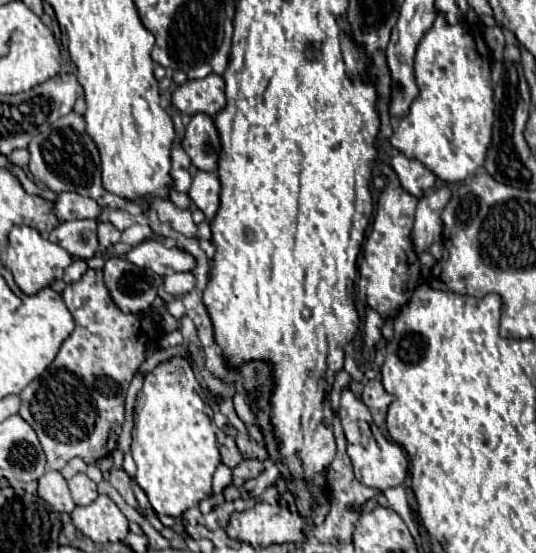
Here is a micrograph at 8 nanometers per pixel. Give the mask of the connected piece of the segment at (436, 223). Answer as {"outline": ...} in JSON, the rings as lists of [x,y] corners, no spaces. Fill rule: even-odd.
{"outline":[[[443,186],[425,194],[419,200],[417,212],[415,212],[415,226],[411,232],[411,240],[417,254],[425,252],[433,242],[441,240],[443,236],[441,212],[443,212],[443,206],[447,206],[449,198],[451,198],[451,190]]]}

